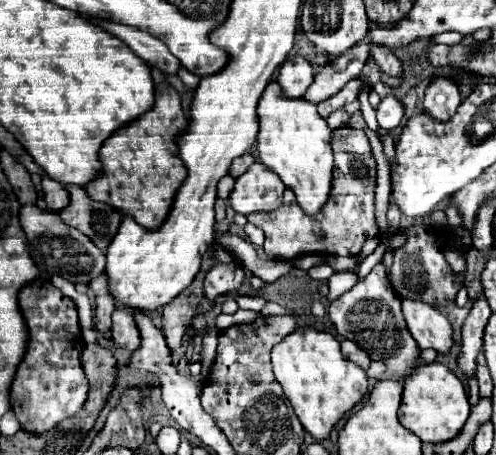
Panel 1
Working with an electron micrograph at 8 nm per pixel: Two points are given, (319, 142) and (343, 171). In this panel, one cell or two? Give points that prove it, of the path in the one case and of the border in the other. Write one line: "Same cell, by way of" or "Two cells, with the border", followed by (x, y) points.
Two cells, with the border (295, 204), (299, 205), (305, 212), (305, 215), (317, 214), (326, 205), (333, 180), (333, 148), (331, 147), (333, 131)

